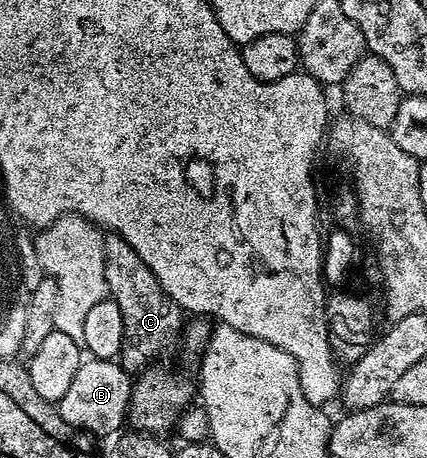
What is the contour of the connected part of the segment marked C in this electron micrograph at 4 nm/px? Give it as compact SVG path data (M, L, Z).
M112 232L104 239L104 275L108 285L108 294L113 302L118 304L118 312L122 312L122 348L118 361L129 375L136 376L147 371L155 358L160 358L172 345L177 345L182 334L182 311L178 303L170 300L158 284L158 276L142 264L142 256L126 244L119 234Z

